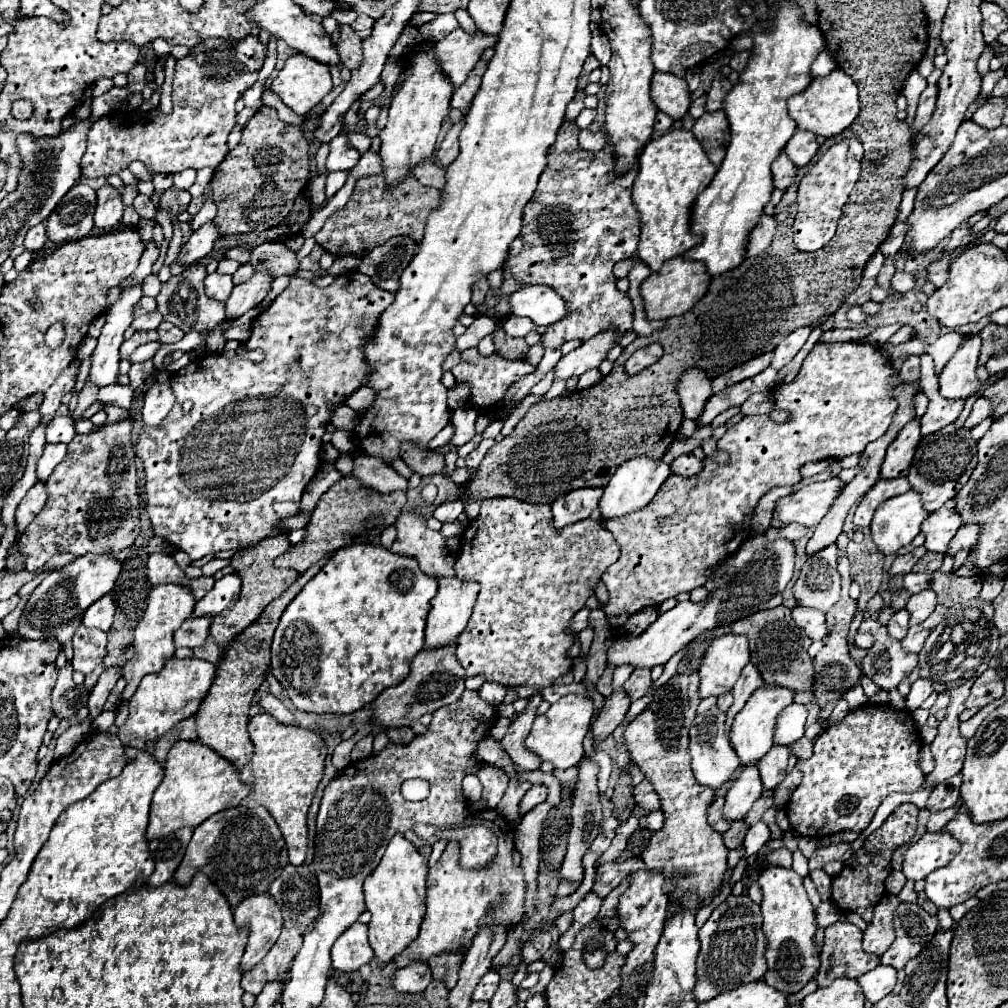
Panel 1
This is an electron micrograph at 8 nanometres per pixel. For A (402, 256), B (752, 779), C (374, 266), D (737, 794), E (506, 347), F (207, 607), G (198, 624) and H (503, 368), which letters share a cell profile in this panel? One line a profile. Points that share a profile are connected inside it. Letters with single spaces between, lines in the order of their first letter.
A C
B D
E
F
G
H

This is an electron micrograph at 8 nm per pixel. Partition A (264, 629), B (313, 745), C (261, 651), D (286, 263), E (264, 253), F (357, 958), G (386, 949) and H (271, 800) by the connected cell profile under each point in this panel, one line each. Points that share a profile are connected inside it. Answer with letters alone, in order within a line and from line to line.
A C
B H
D E
F
G

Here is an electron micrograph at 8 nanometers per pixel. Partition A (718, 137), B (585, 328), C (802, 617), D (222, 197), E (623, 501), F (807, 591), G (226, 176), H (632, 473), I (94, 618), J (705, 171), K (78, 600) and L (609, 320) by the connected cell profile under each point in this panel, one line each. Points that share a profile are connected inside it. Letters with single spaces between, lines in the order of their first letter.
A
B L
C
D G
E H
F
I
J
K

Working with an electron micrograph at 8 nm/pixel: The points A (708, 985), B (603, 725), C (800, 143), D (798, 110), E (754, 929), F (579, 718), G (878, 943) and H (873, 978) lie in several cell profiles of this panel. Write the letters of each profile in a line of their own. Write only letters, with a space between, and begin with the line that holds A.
A E
B
C
D
F
G
H

